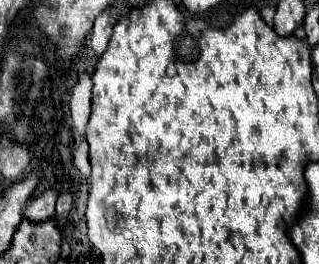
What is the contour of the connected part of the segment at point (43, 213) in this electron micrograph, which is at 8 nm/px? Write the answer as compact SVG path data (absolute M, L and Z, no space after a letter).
M49 189L49 191L41 193L39 197L31 199L31 203L29 203L27 211L25 211L25 217L27 217L29 221L35 221L35 223L45 221L45 219L51 219L53 213L55 213L57 195L59 195L59 193L57 193L55 189Z

